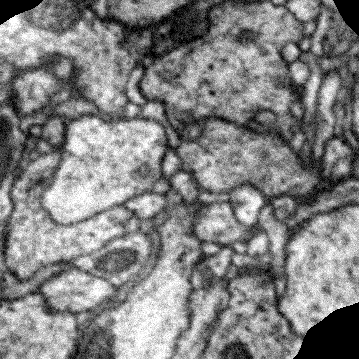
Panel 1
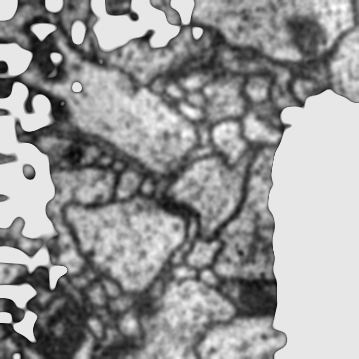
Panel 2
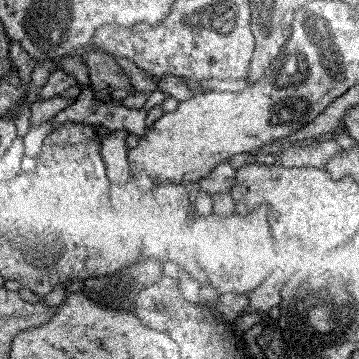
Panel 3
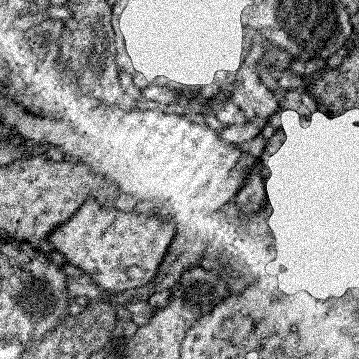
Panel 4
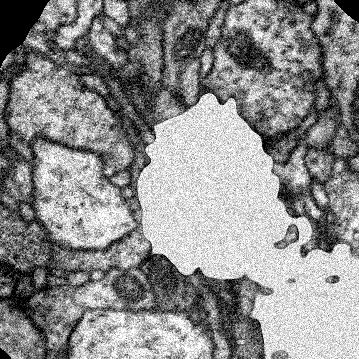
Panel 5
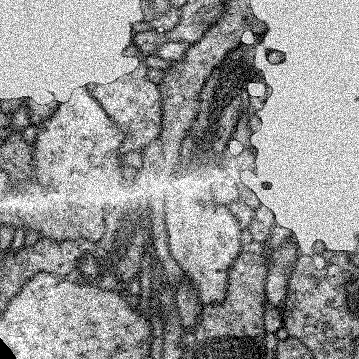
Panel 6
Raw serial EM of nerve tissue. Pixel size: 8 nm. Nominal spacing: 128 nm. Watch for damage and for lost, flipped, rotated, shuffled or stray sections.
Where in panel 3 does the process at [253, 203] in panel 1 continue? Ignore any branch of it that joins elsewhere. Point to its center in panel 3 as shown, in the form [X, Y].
[115, 150]

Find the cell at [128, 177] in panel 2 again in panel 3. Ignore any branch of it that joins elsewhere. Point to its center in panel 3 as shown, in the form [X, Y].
[222, 204]

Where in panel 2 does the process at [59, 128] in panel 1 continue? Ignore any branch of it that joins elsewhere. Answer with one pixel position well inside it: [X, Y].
[96, 296]

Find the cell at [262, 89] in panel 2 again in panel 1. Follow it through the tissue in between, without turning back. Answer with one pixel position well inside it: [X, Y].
[281, 204]

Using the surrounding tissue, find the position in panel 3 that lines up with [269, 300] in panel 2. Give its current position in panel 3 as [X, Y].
[97, 301]

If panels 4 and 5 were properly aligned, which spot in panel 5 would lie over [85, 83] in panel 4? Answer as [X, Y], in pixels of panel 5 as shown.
[172, 32]

